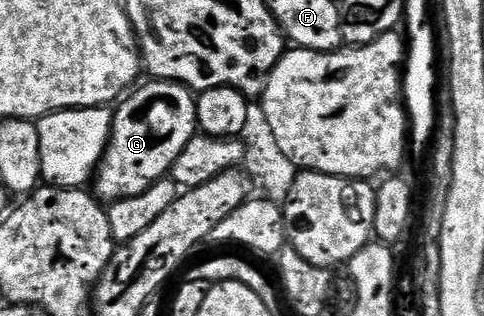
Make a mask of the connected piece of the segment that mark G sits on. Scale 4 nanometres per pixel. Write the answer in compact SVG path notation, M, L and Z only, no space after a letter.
M148 80L142 86L133 89L117 105L113 113L111 140L93 177L93 193L106 204L143 195L159 183L156 182L159 178L167 179L174 160L182 156L182 148L186 148L198 133L197 95L193 91L181 82Z

